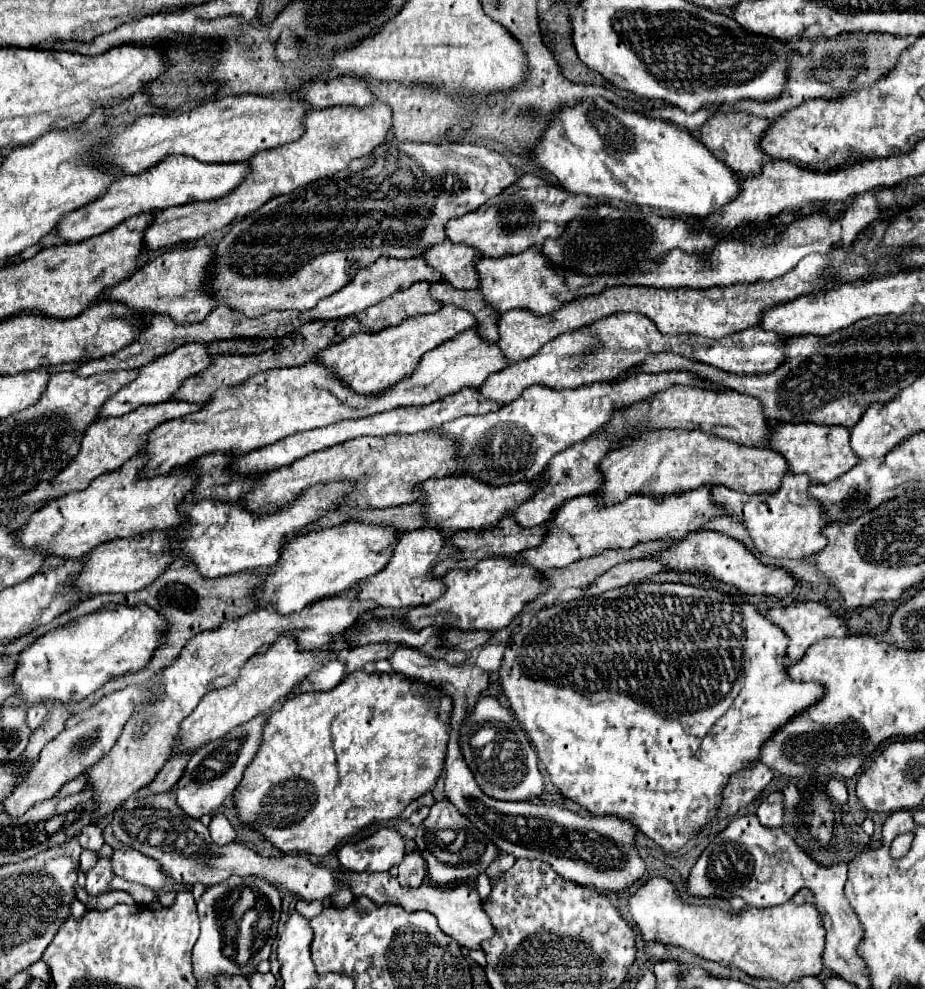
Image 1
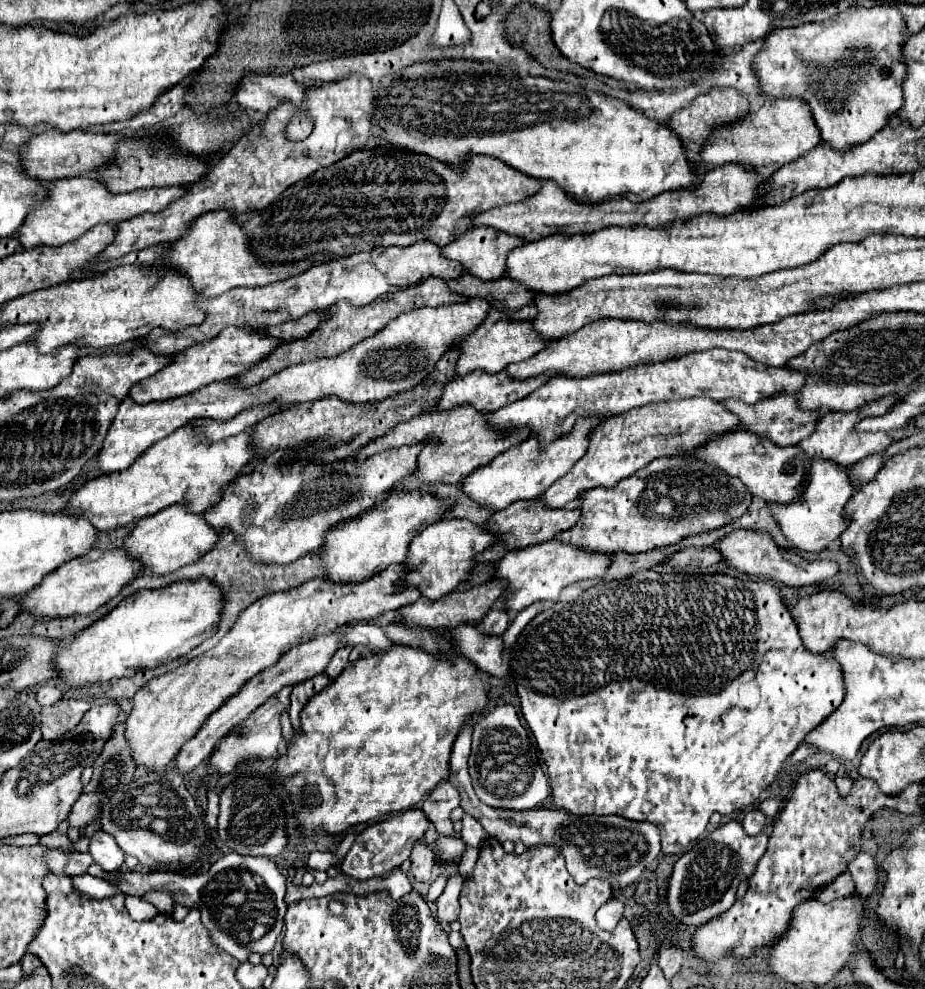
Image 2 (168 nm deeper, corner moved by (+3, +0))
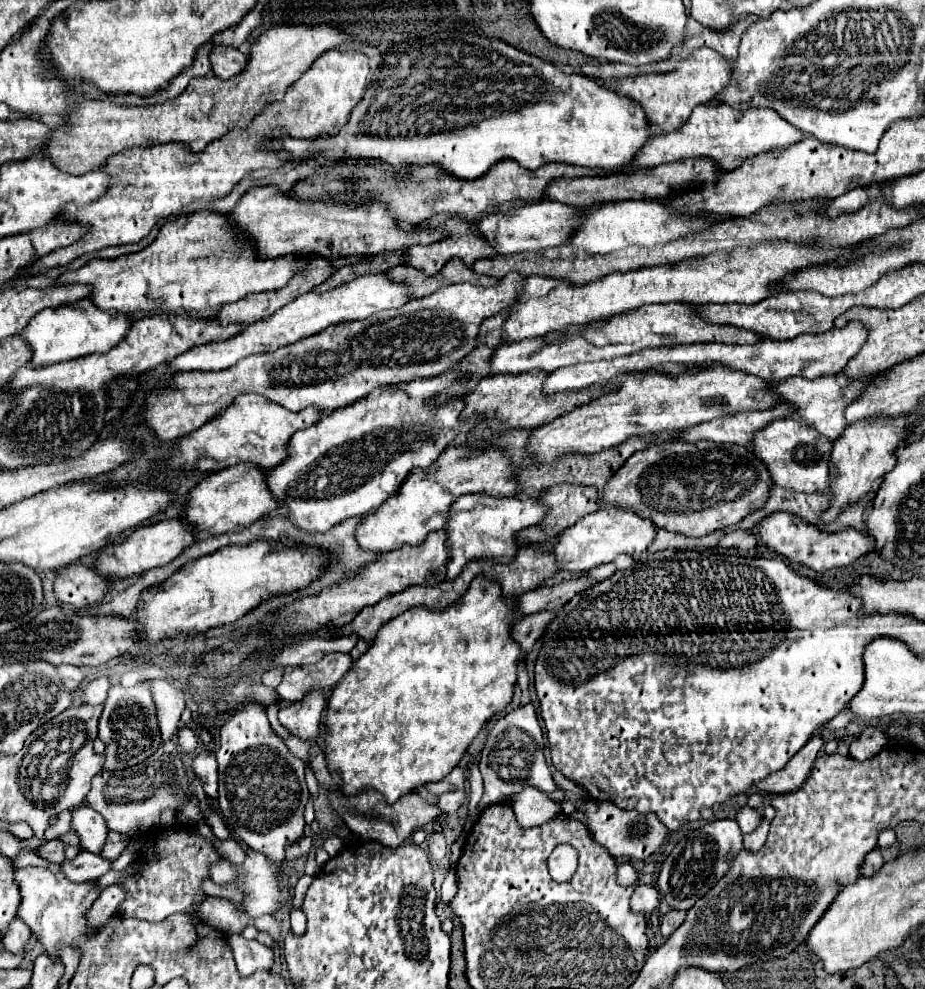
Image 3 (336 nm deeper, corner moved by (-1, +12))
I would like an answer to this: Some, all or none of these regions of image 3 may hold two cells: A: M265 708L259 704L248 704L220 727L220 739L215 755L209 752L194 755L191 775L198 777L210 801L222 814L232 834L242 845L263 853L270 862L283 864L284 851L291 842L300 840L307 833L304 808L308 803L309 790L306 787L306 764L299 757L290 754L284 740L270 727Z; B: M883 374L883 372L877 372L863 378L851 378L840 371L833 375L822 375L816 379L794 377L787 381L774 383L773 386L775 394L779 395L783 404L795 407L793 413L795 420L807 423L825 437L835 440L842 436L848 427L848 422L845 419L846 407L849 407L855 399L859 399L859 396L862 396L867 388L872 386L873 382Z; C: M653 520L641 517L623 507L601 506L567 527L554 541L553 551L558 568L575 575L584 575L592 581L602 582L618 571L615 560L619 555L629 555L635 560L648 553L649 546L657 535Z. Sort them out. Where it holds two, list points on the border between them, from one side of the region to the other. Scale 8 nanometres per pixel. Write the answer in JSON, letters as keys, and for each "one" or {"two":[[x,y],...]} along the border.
{"A":{"two":[[215,755],[218,777],[215,801]]},"B":"one","C":{"two":[[613,561],[603,562],[582,574]]}}

